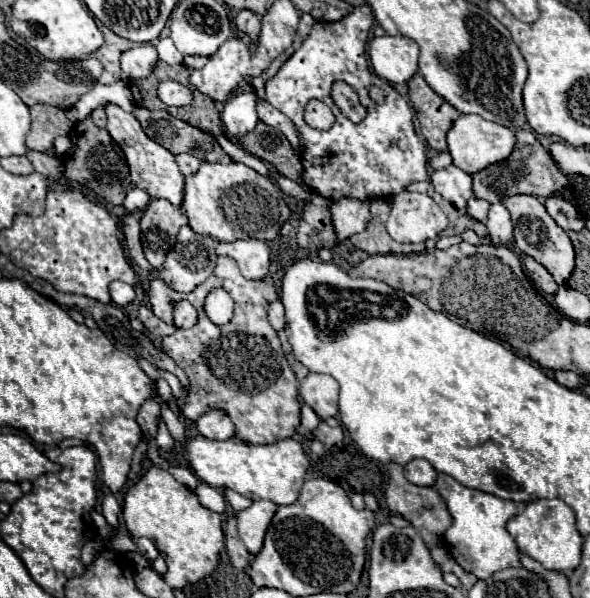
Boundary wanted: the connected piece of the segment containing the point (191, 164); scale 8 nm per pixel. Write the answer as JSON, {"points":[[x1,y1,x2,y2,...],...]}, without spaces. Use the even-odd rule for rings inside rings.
{"points":[[180,153,176,155,176,163,180,167,180,171,188,177,188,175,194,175,200,167,200,159,196,159,194,155,188,155,188,153]]}

